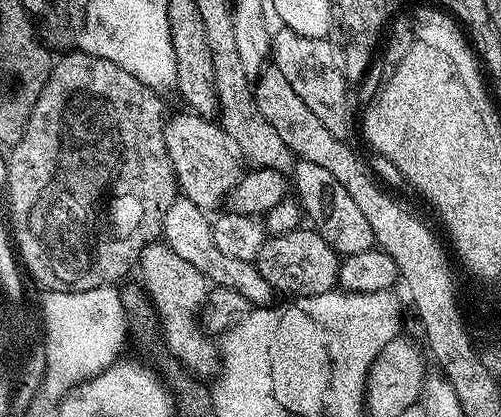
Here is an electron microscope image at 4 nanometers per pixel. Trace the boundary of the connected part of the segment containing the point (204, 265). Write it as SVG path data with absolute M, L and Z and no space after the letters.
M179 196L168 207L163 215L161 236L171 251L200 271L211 286L240 291L240 295L244 295L254 307L265 307L275 300L275 289L268 283L268 279L264 279L264 275L260 275L255 262L224 255L224 251L216 247L212 239L212 221L207 210L196 207L196 203L188 198Z

